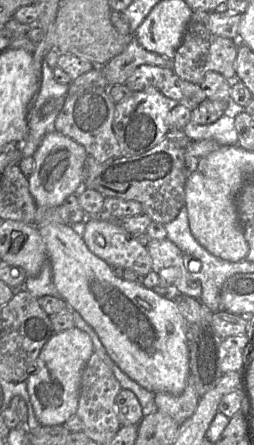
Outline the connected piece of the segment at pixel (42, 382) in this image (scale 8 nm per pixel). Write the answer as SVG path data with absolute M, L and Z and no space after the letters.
M77 327L53 333L43 346L34 369L26 380L35 416L41 426L64 425L68 419L76 415L82 373L93 353L91 337Z

